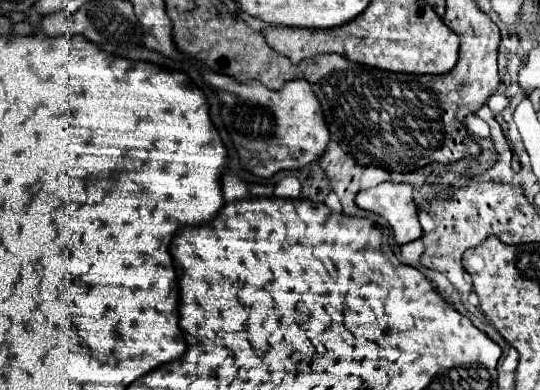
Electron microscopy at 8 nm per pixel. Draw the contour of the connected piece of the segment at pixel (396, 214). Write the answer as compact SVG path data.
M379 183L377 187L365 189L355 197L355 203L363 211L377 213L389 221L395 231L399 245L411 243L423 235L417 219L417 205L413 201L413 187L405 183Z

